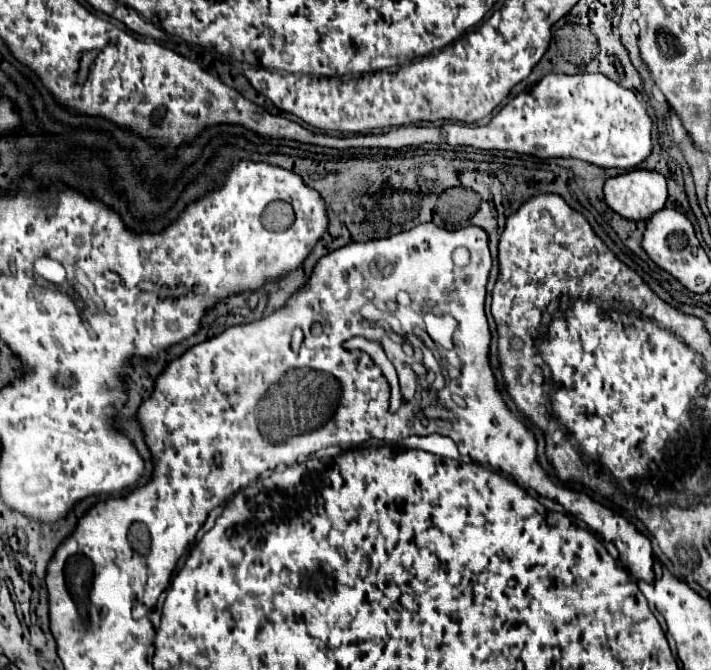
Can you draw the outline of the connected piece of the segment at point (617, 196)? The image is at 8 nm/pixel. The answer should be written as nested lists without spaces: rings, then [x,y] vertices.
[[[633,169],[605,183],[605,203],[625,219],[649,219],[665,207],[665,201],[667,183],[657,171]]]

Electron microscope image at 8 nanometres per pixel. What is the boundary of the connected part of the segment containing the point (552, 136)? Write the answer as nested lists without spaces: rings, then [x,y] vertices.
[[[549,73],[535,87],[521,91],[487,125],[443,125],[449,145],[507,149],[547,157],[573,157],[599,167],[633,169],[651,155],[651,127],[645,105],[631,89],[597,73]]]

